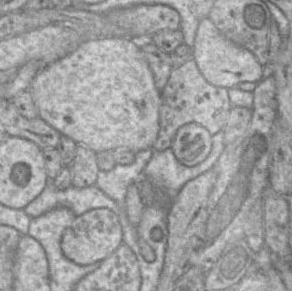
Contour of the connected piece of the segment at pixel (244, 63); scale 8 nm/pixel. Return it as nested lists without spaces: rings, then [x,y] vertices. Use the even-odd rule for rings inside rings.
[[[208,17],[199,21],[192,57],[206,81],[217,87],[228,89],[242,82],[257,83],[268,73],[252,52],[225,38]]]

